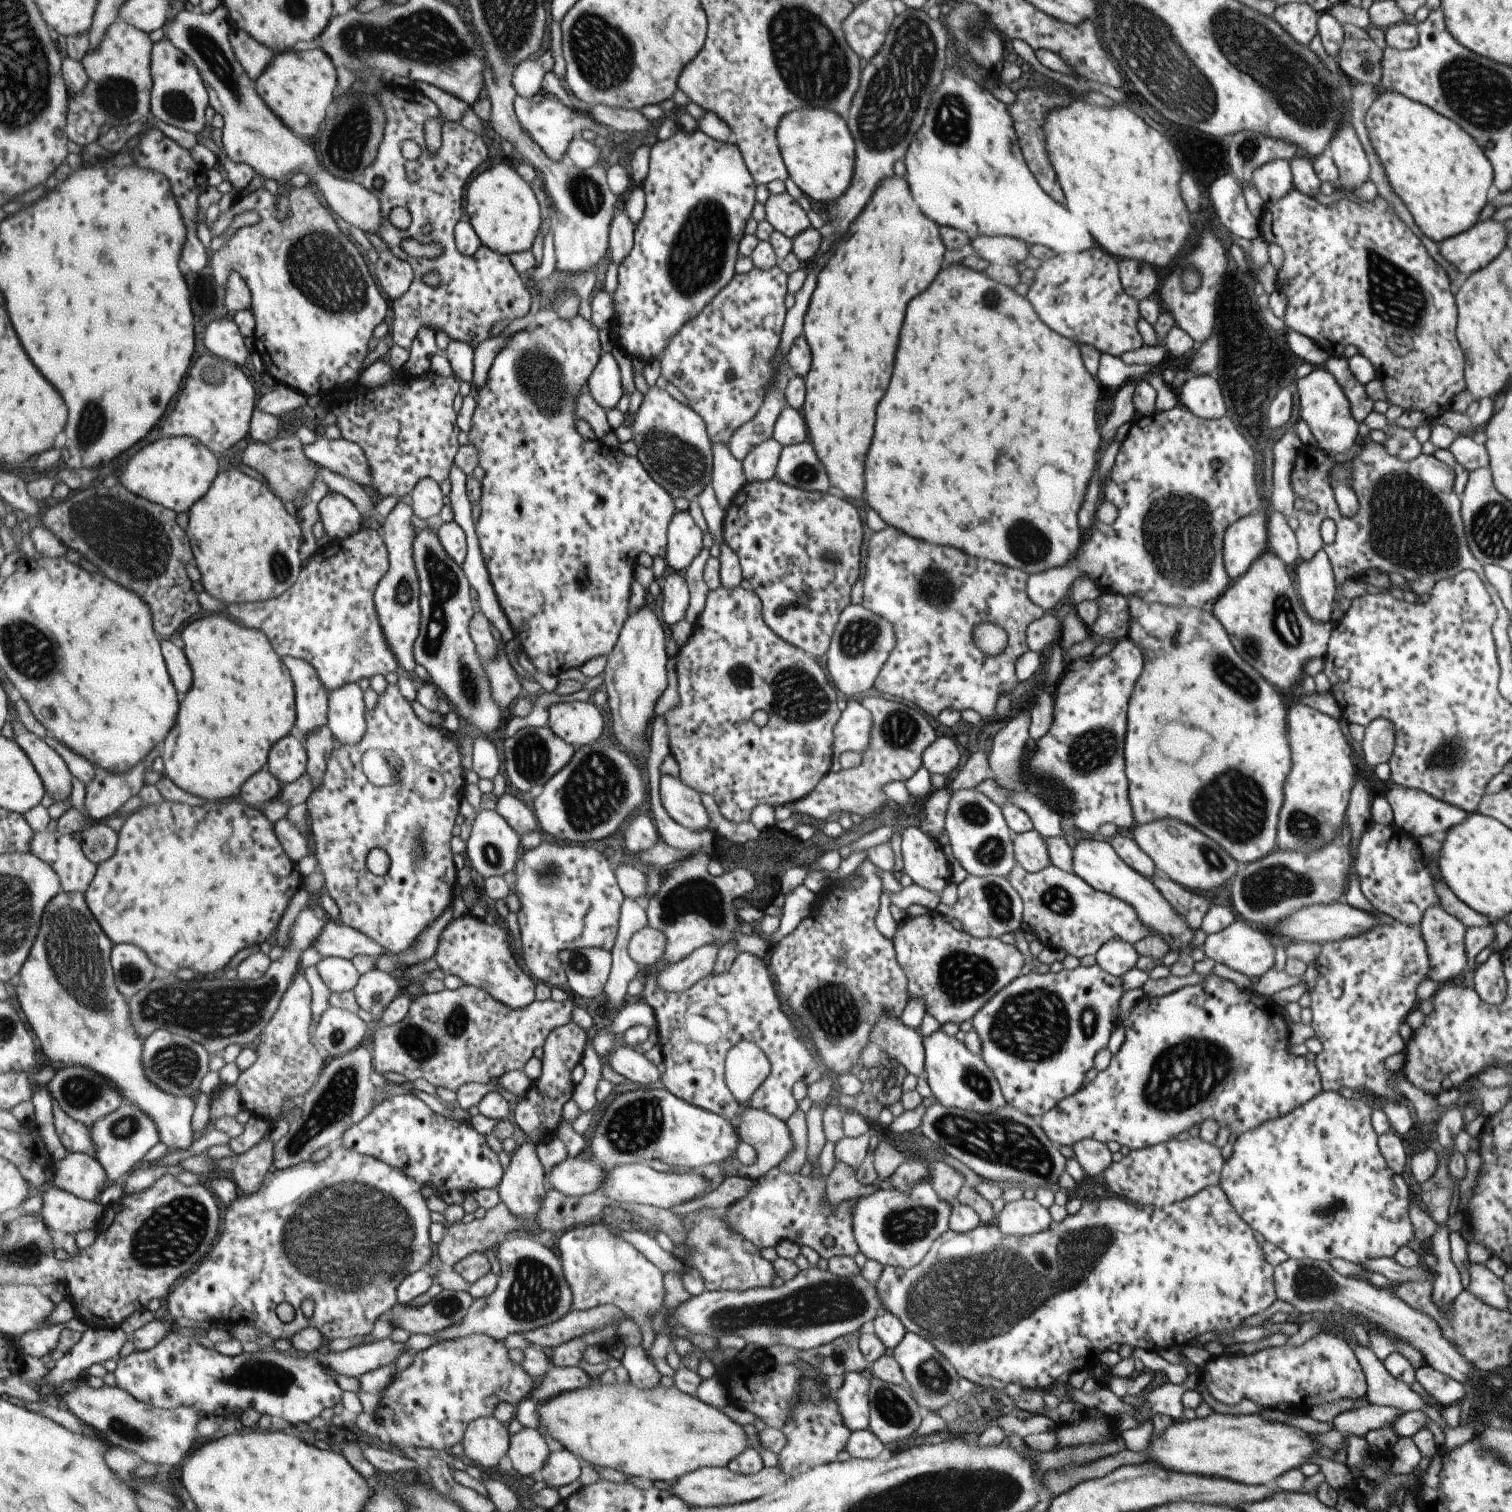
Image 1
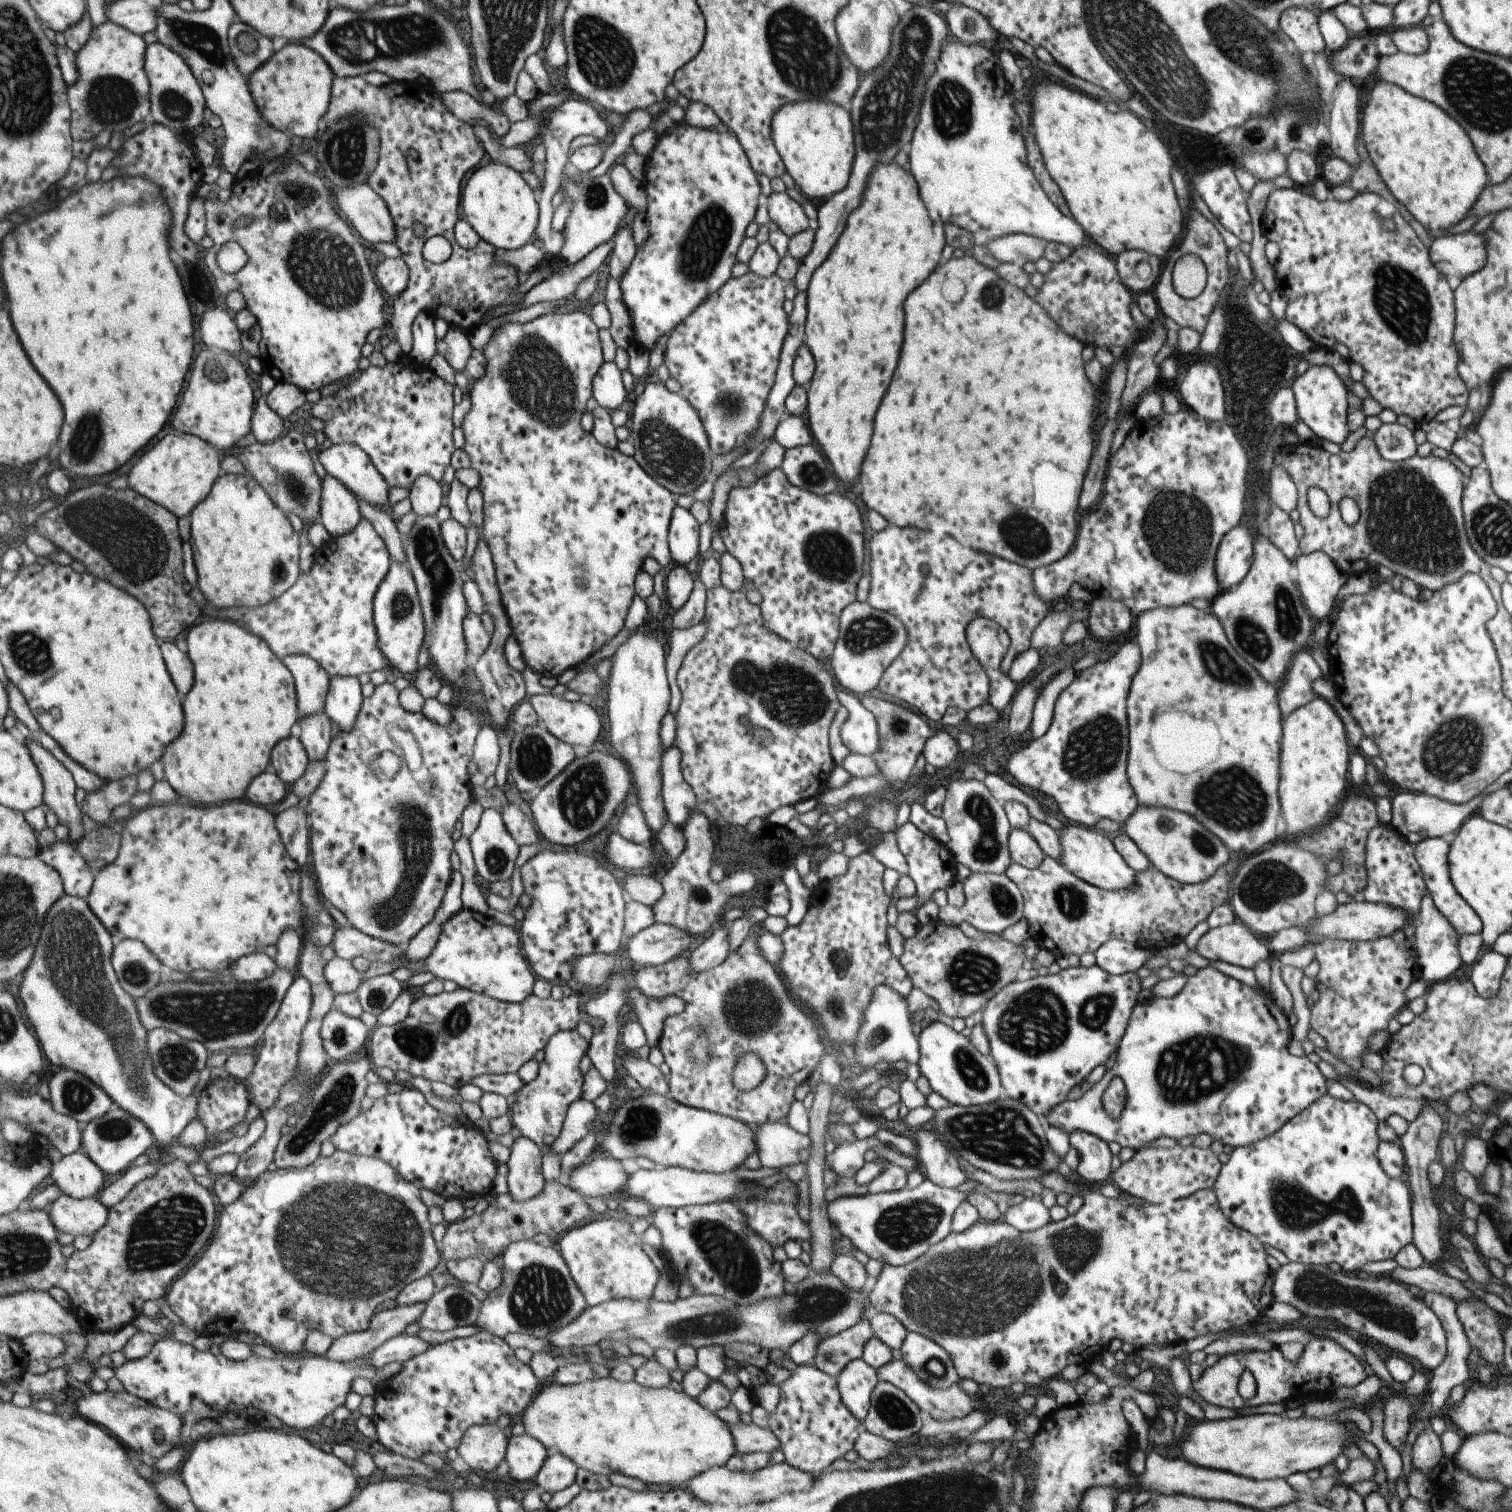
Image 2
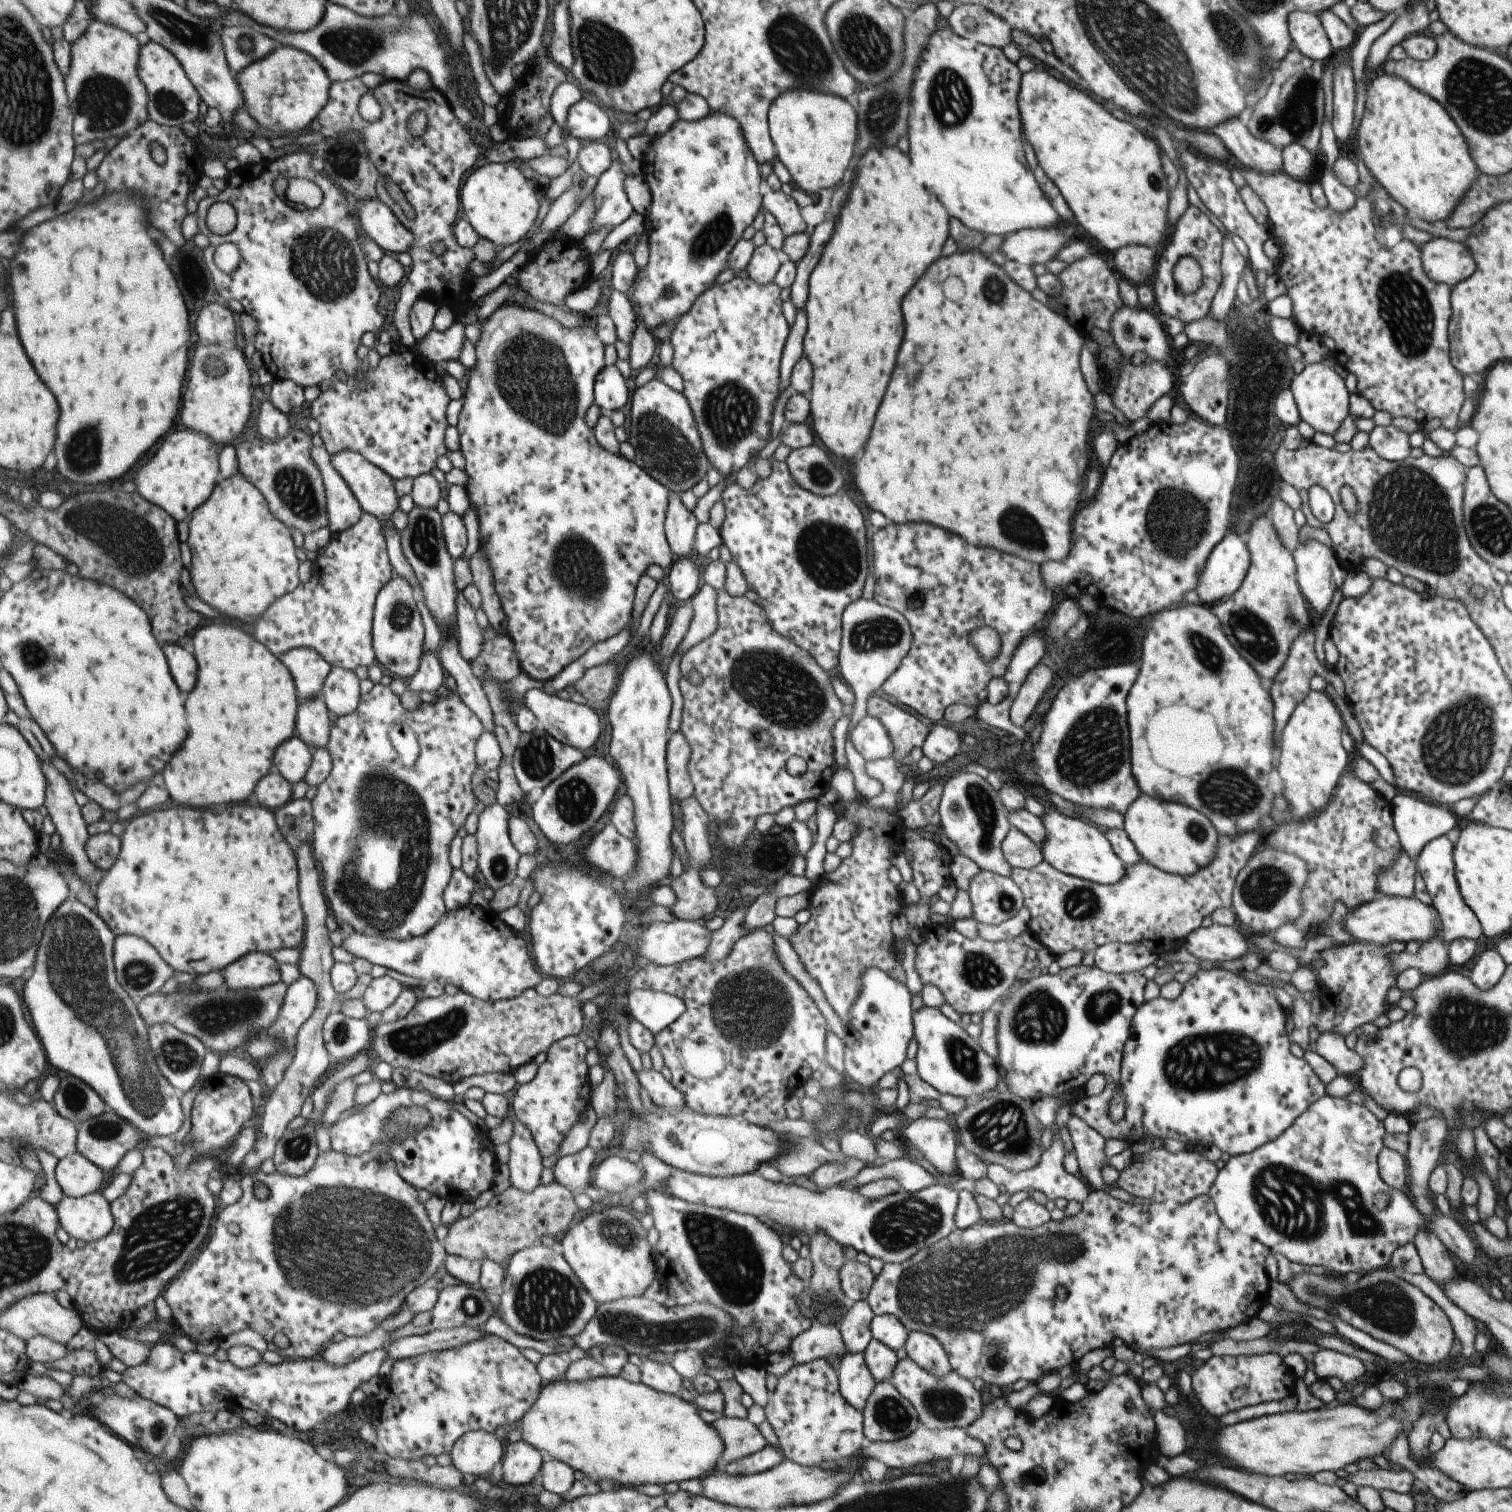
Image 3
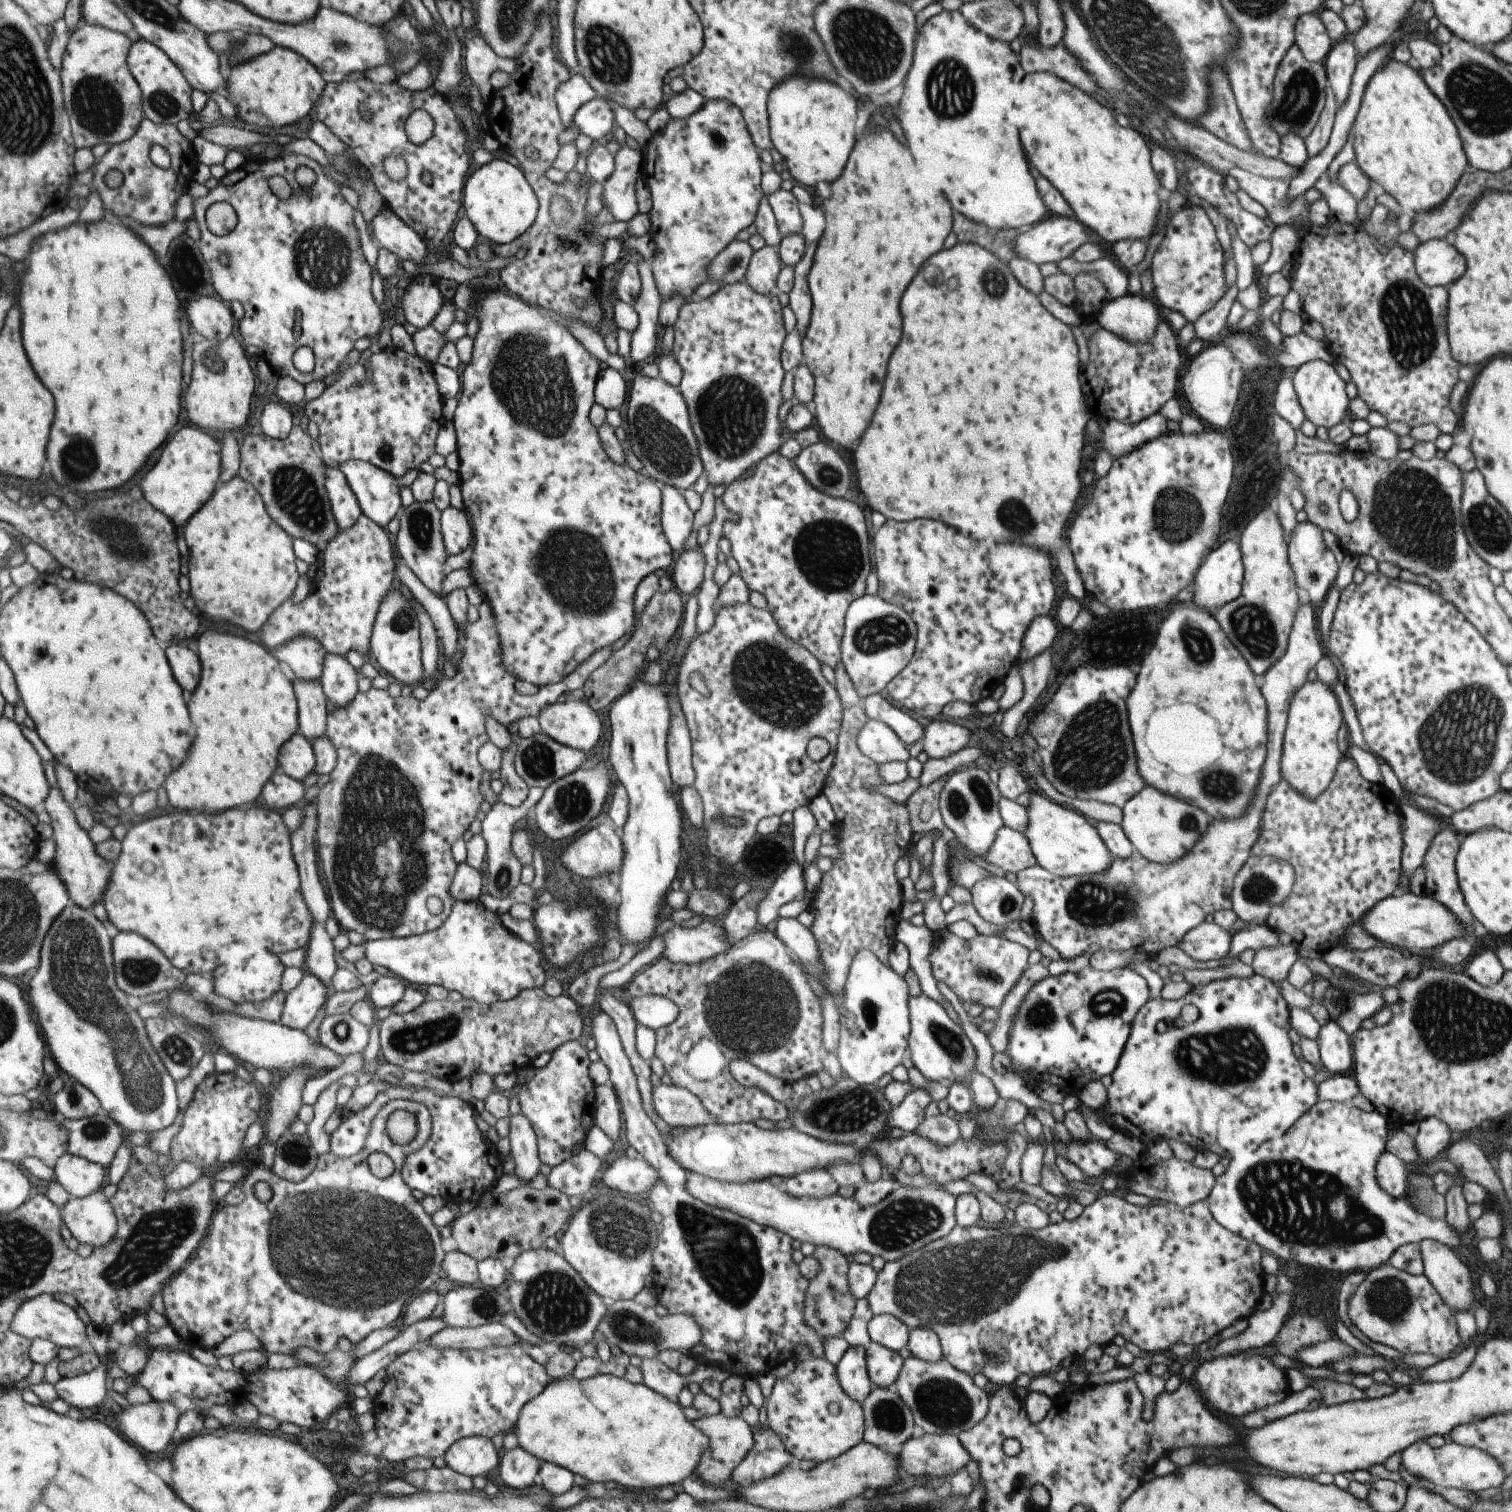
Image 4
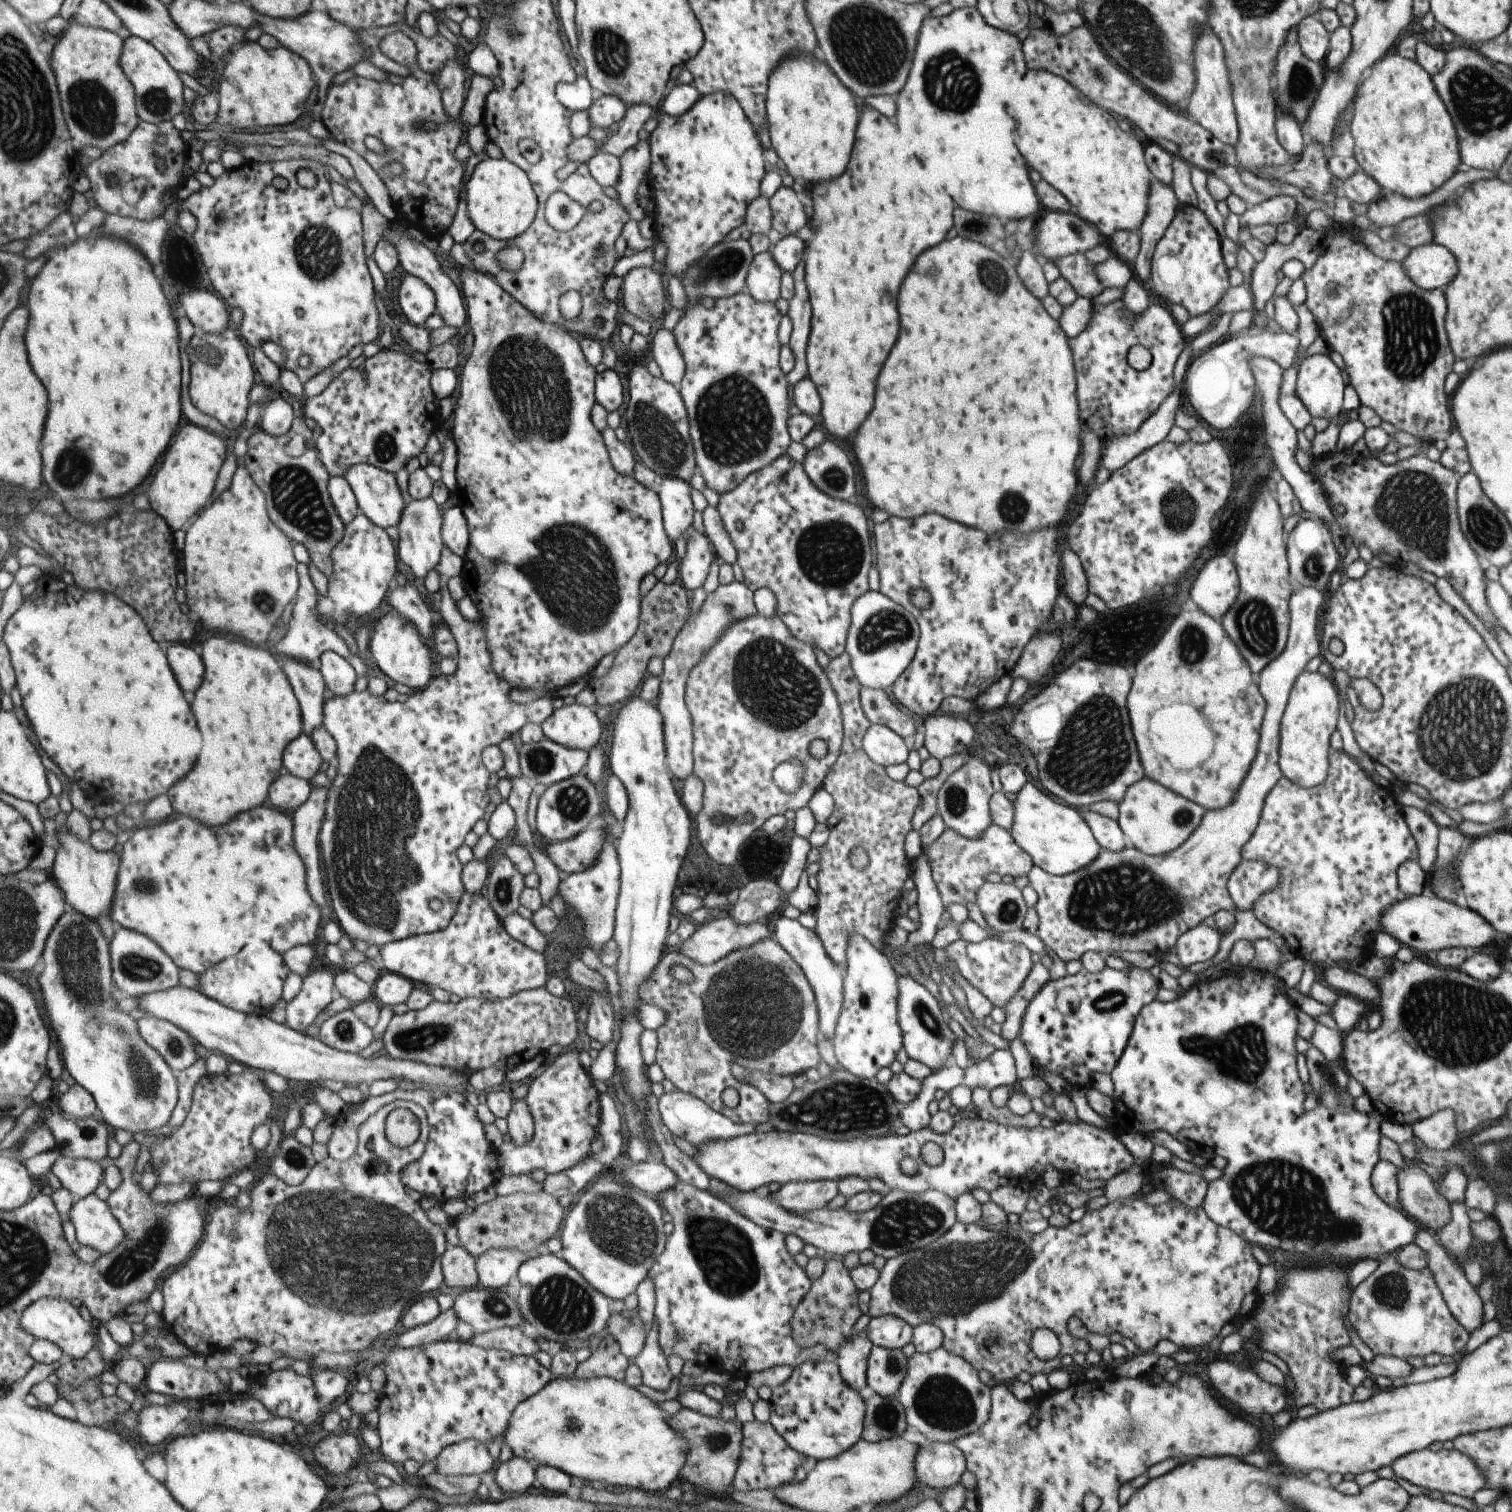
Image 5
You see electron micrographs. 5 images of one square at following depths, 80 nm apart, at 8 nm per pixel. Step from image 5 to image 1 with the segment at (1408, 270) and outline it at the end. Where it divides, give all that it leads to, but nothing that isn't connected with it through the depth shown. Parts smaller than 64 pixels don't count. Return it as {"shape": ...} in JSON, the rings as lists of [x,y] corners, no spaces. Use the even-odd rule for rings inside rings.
{"shape":[[[1486,219],[1473,223],[1466,231],[1437,243],[1439,254],[1459,274],[1470,275],[1497,256],[1506,243],[1506,229],[1501,223]]]}

